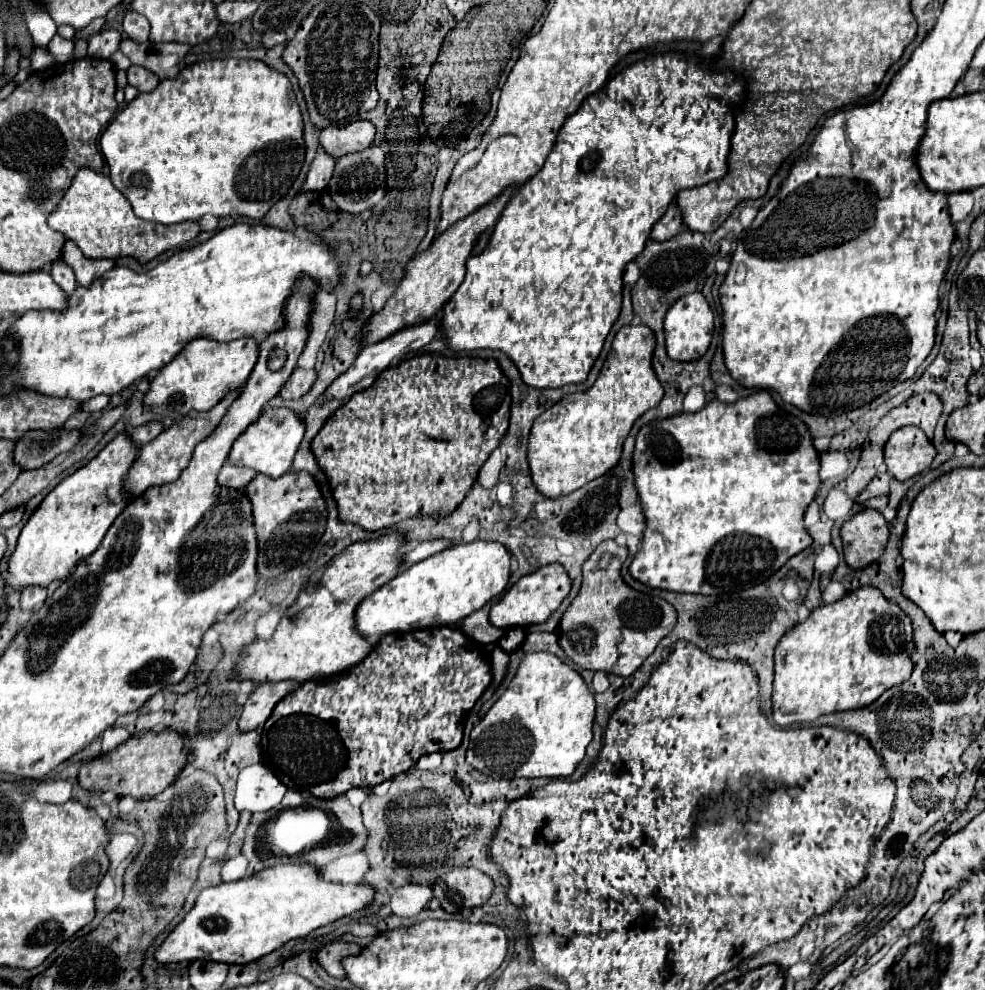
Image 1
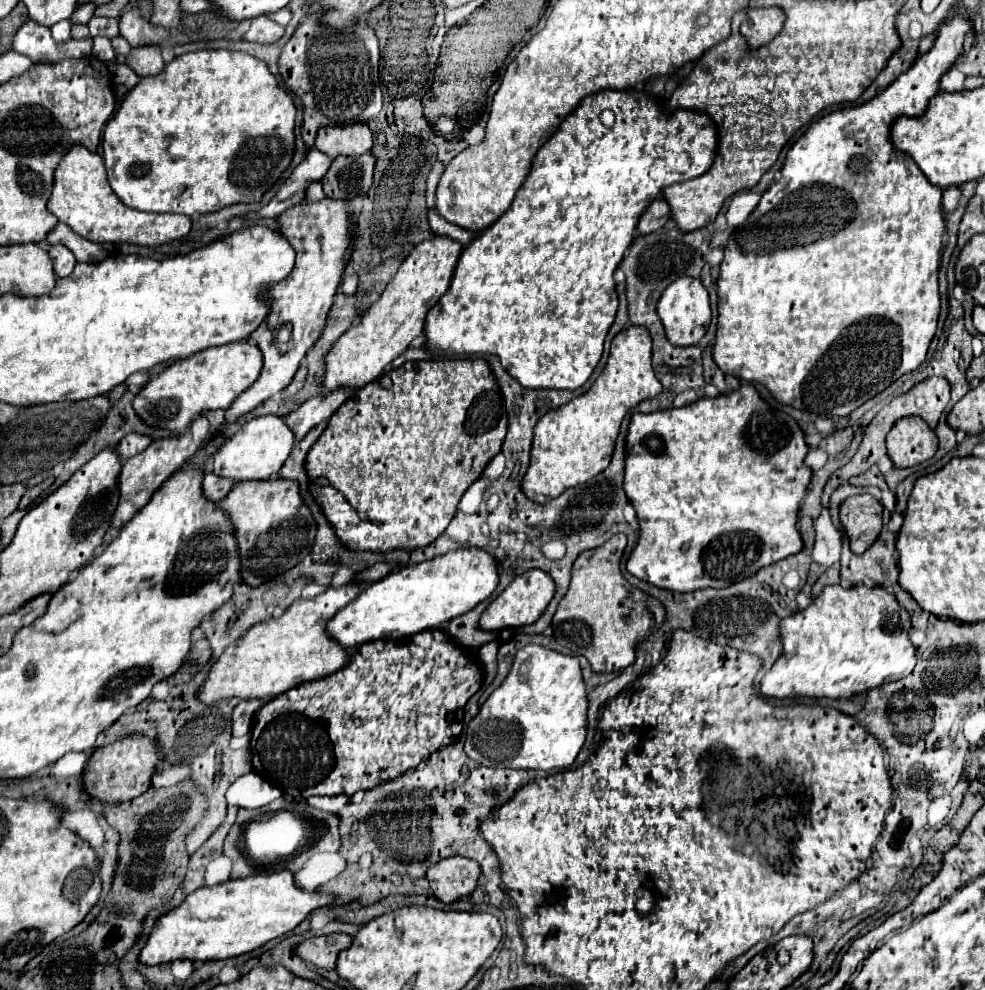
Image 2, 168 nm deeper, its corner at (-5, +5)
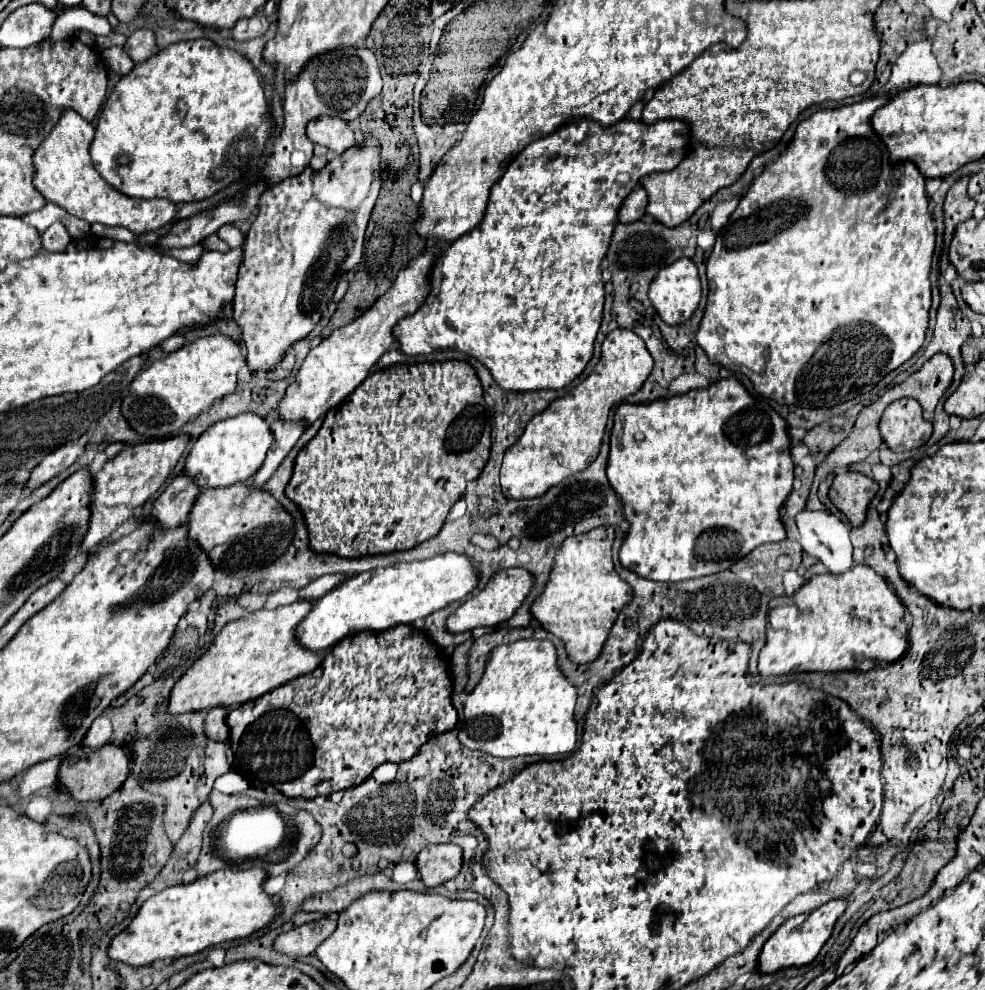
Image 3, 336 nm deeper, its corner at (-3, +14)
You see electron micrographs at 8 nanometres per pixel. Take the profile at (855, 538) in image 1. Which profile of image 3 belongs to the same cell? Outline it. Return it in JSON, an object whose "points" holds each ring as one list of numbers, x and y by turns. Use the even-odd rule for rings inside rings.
{"points":[[846,470,836,474,828,496,832,504,850,520,850,524,858,528,862,526,868,504,876,492,878,484,872,478,854,470]]}

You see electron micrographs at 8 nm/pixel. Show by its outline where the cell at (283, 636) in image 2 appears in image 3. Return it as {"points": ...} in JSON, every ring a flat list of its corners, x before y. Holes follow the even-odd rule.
{"points":[[300,600,276,610,258,610,246,620,228,622,212,640,208,650,178,678,170,690,168,714,188,714,208,708,232,708,254,700,284,682,310,674,322,658,296,644,294,628,310,612,312,602]]}

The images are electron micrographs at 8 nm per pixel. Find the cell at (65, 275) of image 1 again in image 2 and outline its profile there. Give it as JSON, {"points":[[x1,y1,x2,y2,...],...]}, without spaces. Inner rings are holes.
{"points":[[52,245,50,259,54,263,56,277,70,277,70,273,74,271,74,265,76,265,72,251,68,251,64,245]]}

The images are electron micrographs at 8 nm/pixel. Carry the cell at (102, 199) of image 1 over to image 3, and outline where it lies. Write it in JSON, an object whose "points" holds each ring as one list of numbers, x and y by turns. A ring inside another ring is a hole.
{"points":[[64,112,52,132,34,152,34,186,48,200,64,208,68,214,86,222,100,222,104,226,122,226,134,234,158,230,170,224,176,216,176,204,170,200,136,200,116,192,94,170,88,148,94,136,94,126,82,120,78,112]]}

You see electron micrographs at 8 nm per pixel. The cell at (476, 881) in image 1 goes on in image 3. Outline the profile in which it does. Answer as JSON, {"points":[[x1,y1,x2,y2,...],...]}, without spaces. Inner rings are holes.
{"points":[[456,844,426,846,416,856,418,876,426,888,436,888,452,880,462,868,462,848]]}

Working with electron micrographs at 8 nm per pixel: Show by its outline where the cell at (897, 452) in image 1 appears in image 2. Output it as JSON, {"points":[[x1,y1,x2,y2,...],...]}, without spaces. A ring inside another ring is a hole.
{"points":[[904,417,890,429,886,447,894,465,906,469,930,459,938,449,938,439,920,417]]}

